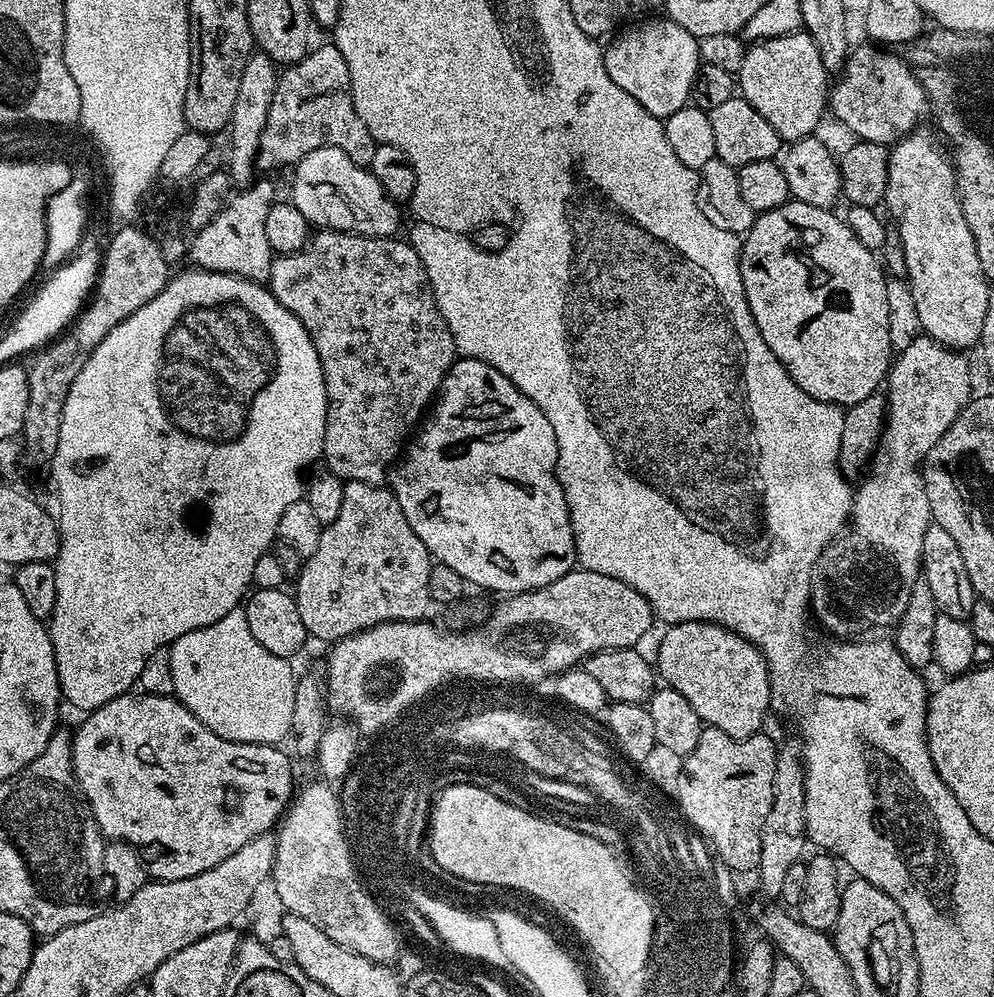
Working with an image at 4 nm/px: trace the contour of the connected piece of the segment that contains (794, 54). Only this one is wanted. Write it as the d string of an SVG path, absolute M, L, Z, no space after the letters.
M801 30L801 31L795 32L794 34L790 34L789 36L783 36L782 38L770 38L769 40L755 41L755 43L753 43L751 47L749 47L747 51L745 51L744 57L742 58L741 68L738 73L738 92L739 92L739 95L742 97L742 99L744 99L746 102L750 102L750 106L754 106L754 110L758 110L758 114L762 114L762 118L766 118L766 122L770 122L770 126L774 126L774 130L780 135L781 141L795 142L798 140L805 140L807 136L813 135L813 133L817 131L816 127L819 126L820 119L823 118L824 112L826 116L826 109L829 107L829 104L830 104L830 73L828 73L827 70L825 70L824 67L822 66L822 58L818 58L818 46L814 46L814 42L809 38L807 32Z

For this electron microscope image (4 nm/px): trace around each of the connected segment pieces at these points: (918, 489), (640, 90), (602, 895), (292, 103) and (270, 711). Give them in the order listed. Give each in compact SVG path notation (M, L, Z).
M920 334L916 340L910 342L910 346L906 346L898 352L898 355L893 359L886 377L886 397L887 409L886 419L884 422L884 433L880 439L879 447L877 448L874 459L870 464L870 473L872 476L865 475L859 481L858 487L855 489L852 498L852 515L839 536L832 543L821 550L818 562L812 568L812 595L810 597L810 612L814 617L815 623L825 628L825 633L831 634L836 638L860 638L865 634L872 634L875 628L891 629L902 618L902 610L906 610L906 602L910 602L910 590L914 590L918 577L922 572L922 538L926 538L926 530L929 524L933 523L932 511L930 510L930 502L926 498L926 486L924 485L924 474L922 465L925 458L928 457L928 452L934 450L934 446L938 442L938 438L942 438L942 434L946 434L946 430L950 430L950 426L954 422L954 418L958 418L958 414L969 400L973 399L972 381L974 373L968 365L968 360L963 351L955 348L947 348L945 344L940 344L937 340L933 340L927 334Z
M650 18L647 20L640 20L636 23L633 23L631 26L625 27L622 31L619 31L612 39L612 44L607 48L607 50L603 51L604 57L604 65L606 66L606 72L610 75L610 80L614 82L616 86L619 86L626 92L626 94L630 94L635 101L643 106L644 109L647 110L648 113L654 114L655 117L660 119L664 119L668 117L670 114L674 114L675 110L680 110L684 107L687 107L689 100L691 99L691 92L693 86L693 80L697 74L697 66L701 63L701 54L699 48L699 41L692 34L687 33L686 30L682 28L682 26L678 26L677 23L674 23L673 20L669 20L667 18L661 18L661 20L652 20L656 18Z
M460 784L453 792L442 796L431 815L433 852L435 856L440 856L444 869L455 879L472 876L472 880L496 880L496 884L509 883L517 889L545 895L555 905L555 915L565 925L568 923L575 935L592 940L592 945L598 946L601 955L608 960L607 965L637 973L648 945L650 926L645 922L640 896L632 893L632 883L623 874L621 857L594 837L570 829L556 820L543 820L534 813L515 808L509 802L496 798L487 789Z
M328 42L321 48L313 47L308 55L303 56L296 64L287 65L279 73L280 81L274 90L274 102L270 102L270 114L266 114L266 130L262 130L262 138L258 146L255 167L261 173L272 174L275 168L283 164L295 166L310 150L318 150L326 146L334 146L350 158L350 162L367 165L374 158L374 150L378 141L366 130L366 122L358 118L352 105L352 87L350 86L350 70L346 66L344 52L338 50L335 43Z
M243 607L230 610L230 614L226 614L226 618L218 618L218 622L210 622L210 626L202 626L198 630L190 630L190 634L182 634L182 638L178 638L170 645L170 670L174 670L174 695L176 699L196 715L198 722L202 722L202 726L214 730L214 734L218 734L230 742L279 745L280 739L291 733L292 719L294 718L294 690L298 676L297 673L292 673L292 668L288 664L291 663L285 657L270 654L270 650L266 650L266 646L260 645L254 639L254 634L250 634L250 622L246 622Z

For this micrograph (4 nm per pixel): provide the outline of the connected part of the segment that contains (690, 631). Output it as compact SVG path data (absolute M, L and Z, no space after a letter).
M691 620L674 624L663 629L664 637L656 648L654 667L659 679L667 687L678 690L690 706L694 706L698 718L709 728L722 730L722 734L730 734L730 738L750 738L761 731L764 719L770 716L772 707L772 683L768 673L768 664L764 655L755 644L746 638L734 634L729 628L714 624L710 620Z

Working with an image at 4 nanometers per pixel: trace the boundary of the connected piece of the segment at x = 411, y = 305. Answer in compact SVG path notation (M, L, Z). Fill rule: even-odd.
M320 230L309 239L301 252L291 252L285 256L277 255L270 266L270 274L266 284L272 289L274 298L278 302L282 302L282 306L286 306L286 310L295 314L298 322L302 322L302 326L306 326L306 334L310 334L310 338L314 342L314 350L318 350L318 358L322 362L322 374L326 382L326 398L328 399L326 438L322 453L323 463L339 480L383 485L389 479L390 469L397 463L410 433L417 427L425 409L433 403L434 397L440 391L440 384L444 381L444 375L450 370L453 360L458 356L454 346L454 338L438 310L432 288L428 284L428 275L422 266L422 258L418 258L416 251L404 238L357 236L355 232Z

